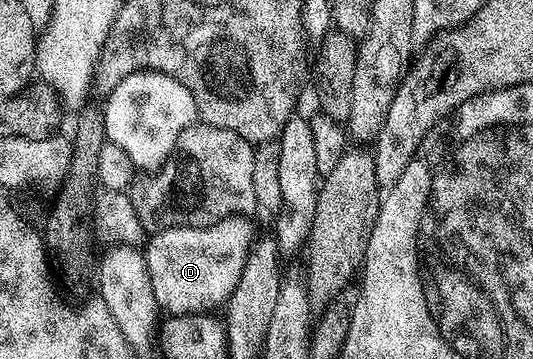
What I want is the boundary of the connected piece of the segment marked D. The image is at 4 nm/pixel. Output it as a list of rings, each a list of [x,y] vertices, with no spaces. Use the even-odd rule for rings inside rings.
[[[233,217],[209,227],[166,227],[163,231],[155,232],[147,240],[142,252],[149,267],[150,282],[161,312],[171,315],[192,315],[212,309],[215,303],[227,302],[238,285],[238,277],[242,277],[248,250],[254,242],[252,227],[248,222],[247,218]]]

